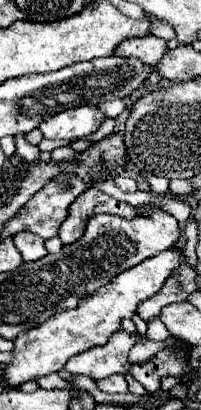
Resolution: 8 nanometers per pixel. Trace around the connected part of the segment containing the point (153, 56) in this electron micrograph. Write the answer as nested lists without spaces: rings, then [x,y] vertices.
[[[149,35],[149,37],[137,37],[137,39],[129,39],[129,41],[121,43],[117,47],[115,55],[137,57],[145,65],[157,65],[159,59],[165,55],[165,51],[167,51],[167,41]]]

